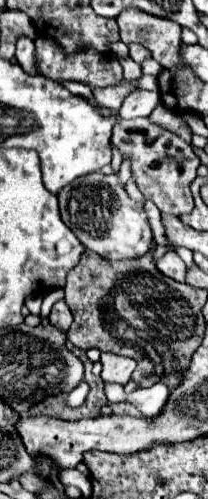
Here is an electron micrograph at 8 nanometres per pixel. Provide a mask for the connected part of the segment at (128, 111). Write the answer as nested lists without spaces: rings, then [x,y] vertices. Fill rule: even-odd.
[[[133,90],[119,110],[121,118],[137,118],[137,116],[149,116],[153,108],[159,104],[159,92],[147,92],[147,90]]]

